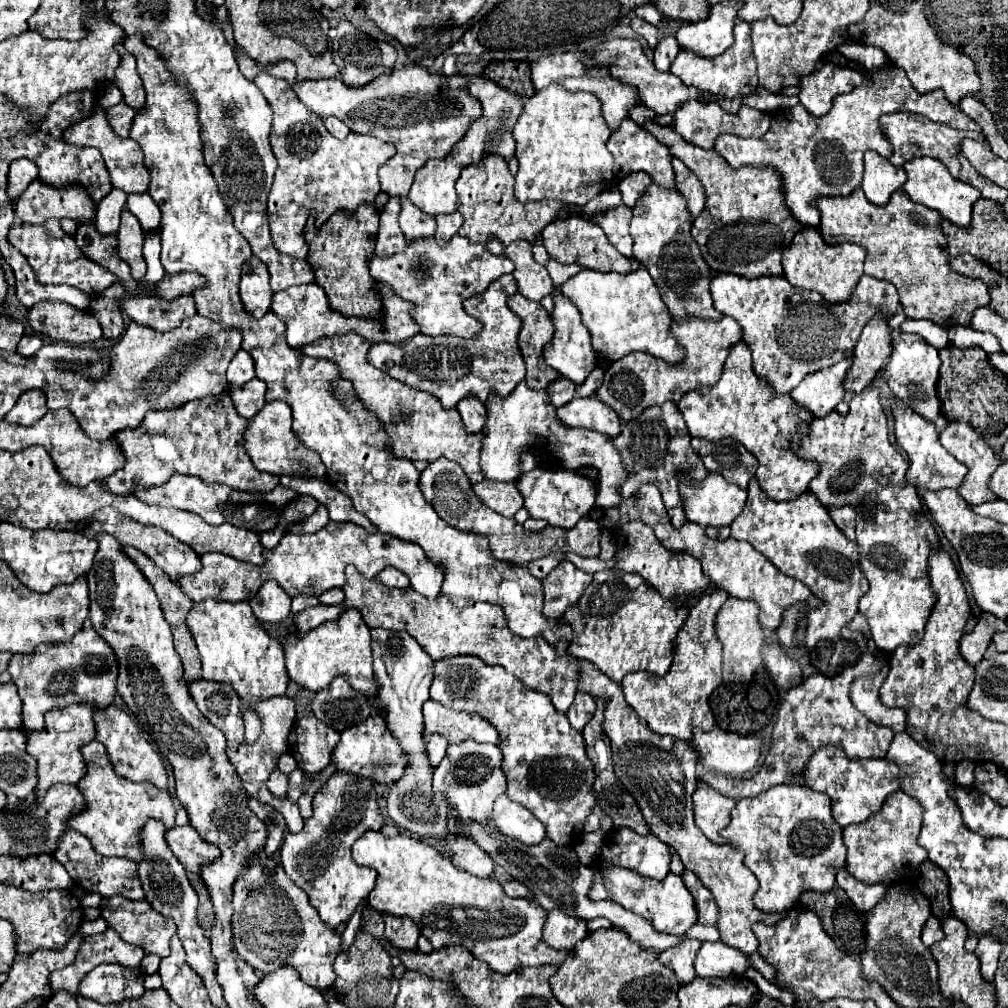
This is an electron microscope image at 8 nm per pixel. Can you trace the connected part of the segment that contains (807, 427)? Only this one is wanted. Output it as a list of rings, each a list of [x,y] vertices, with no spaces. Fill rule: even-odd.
[[[743,341],[733,345],[729,352],[723,374],[713,388],[691,390],[677,402],[689,434],[707,440],[719,440],[723,436],[739,440],[757,458],[759,468],[755,476],[767,496],[777,502],[795,500],[809,490],[809,482],[819,474],[819,464],[799,458],[789,446],[799,444],[801,438],[811,432],[815,416],[793,400],[789,392],[777,394],[765,378],[757,378],[751,366],[751,350]]]

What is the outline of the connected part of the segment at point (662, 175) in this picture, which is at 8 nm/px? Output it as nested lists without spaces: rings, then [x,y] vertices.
[[[623,120],[619,130],[615,130],[609,138],[609,152],[615,158],[615,178],[621,180],[633,172],[647,172],[655,184],[663,184],[667,188],[675,186],[675,172],[671,166],[671,152],[663,146],[651,132],[637,126],[633,120]]]

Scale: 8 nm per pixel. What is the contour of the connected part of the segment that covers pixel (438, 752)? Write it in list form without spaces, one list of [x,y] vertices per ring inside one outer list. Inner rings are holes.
[[[433,734],[427,738],[427,748],[429,748],[429,760],[433,766],[439,764],[439,760],[445,756],[445,748],[447,748],[447,740],[443,740],[441,734]]]

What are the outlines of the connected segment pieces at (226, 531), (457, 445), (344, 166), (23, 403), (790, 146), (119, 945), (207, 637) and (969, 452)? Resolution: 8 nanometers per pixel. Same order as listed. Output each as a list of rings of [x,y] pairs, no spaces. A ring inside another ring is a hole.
[[[133,494],[131,496],[115,496],[115,502],[117,502],[117,508],[139,520],[141,524],[151,524],[151,526],[159,526],[163,528],[165,532],[171,532],[175,534],[175,538],[183,540],[185,544],[189,544],[191,548],[195,548],[195,552],[199,552],[199,556],[205,554],[205,550],[209,552],[221,552],[221,554],[227,554],[227,556],[233,556],[237,560],[243,560],[243,562],[251,562],[251,564],[257,564],[261,566],[265,562],[265,558],[261,556],[263,552],[263,546],[259,544],[259,536],[255,532],[247,532],[243,528],[235,528],[233,524],[221,524],[221,526],[213,526],[213,524],[207,524],[201,516],[195,516],[191,512],[179,512],[179,510],[173,510],[173,508],[159,508],[159,506],[149,506],[149,504],[143,504],[139,498],[135,498]]]
[[[351,332],[335,338],[317,340],[317,344],[309,344],[307,348],[301,348],[301,352],[315,358],[333,360],[339,366],[343,378],[355,384],[357,396],[367,404],[371,412],[375,412],[375,416],[379,416],[379,420],[383,420],[387,434],[393,440],[395,456],[403,456],[409,460],[427,460],[427,462],[435,462],[441,456],[445,456],[449,460],[459,462],[471,482],[481,482],[485,478],[479,466],[483,434],[481,432],[469,434],[463,426],[457,408],[449,408],[449,410],[443,408],[437,396],[413,390],[407,384],[387,376],[385,372],[371,368],[367,364],[367,348],[369,344],[359,334]]]
[[[259,72],[253,80],[269,106],[273,108],[271,124],[271,148],[277,158],[277,172],[273,188],[267,196],[267,216],[273,244],[279,252],[289,256],[307,258],[307,242],[303,238],[303,228],[309,216],[317,218],[321,226],[337,210],[355,210],[363,202],[373,202],[379,194],[379,168],[395,154],[395,146],[381,142],[373,136],[349,134],[345,140],[333,138],[323,120],[307,108],[307,120],[303,122],[297,110],[305,108],[299,96],[291,90],[287,80],[275,78],[267,72]]]
[[[27,390],[21,394],[21,398],[17,400],[17,404],[13,406],[13,410],[5,416],[7,422],[11,424],[21,424],[21,426],[31,426],[35,424],[35,420],[41,420],[47,414],[47,406],[45,406],[45,394],[39,390]]]
[[[885,64],[883,68],[873,70],[869,76],[865,76],[863,82],[861,82],[861,86],[857,86],[853,92],[835,96],[833,108],[825,116],[819,116],[819,118],[811,116],[801,104],[785,108],[785,110],[777,110],[777,112],[771,114],[771,128],[763,136],[763,140],[739,138],[739,136],[733,136],[733,134],[723,134],[715,142],[715,150],[733,168],[741,168],[745,164],[751,164],[751,166],[773,166],[773,168],[777,168],[781,172],[781,176],[783,176],[785,200],[787,200],[787,206],[791,208],[791,214],[799,222],[803,222],[805,226],[819,226],[821,212],[819,212],[819,208],[813,206],[813,202],[819,196],[849,196],[855,188],[859,188],[861,182],[863,182],[863,154],[867,150],[877,150],[883,156],[891,156],[893,154],[893,146],[891,146],[889,138],[885,136],[883,126],[879,122],[879,118],[883,114],[893,114],[893,112],[925,114],[927,118],[931,118],[935,122],[943,122],[943,124],[953,126],[953,128],[981,132],[979,124],[975,120],[971,120],[965,112],[961,112],[959,106],[951,104],[941,90],[927,92],[927,94],[917,94],[915,88],[911,88],[911,82],[907,80],[907,74],[903,72],[903,68],[897,68],[893,64]]]
[[[107,928],[101,934],[85,936],[81,948],[77,950],[77,958],[63,970],[55,970],[51,974],[51,988],[69,990],[72,994],[78,993],[79,980],[91,972],[99,964],[123,964],[127,968],[139,966],[145,952],[135,946],[123,942],[117,932]]]
[[[207,598],[195,604],[187,616],[189,630],[197,642],[203,678],[213,682],[225,682],[235,688],[241,698],[241,714],[245,722],[245,742],[253,744],[261,732],[261,720],[253,710],[253,704],[283,696],[289,684],[289,676],[283,664],[283,648],[279,640],[271,638],[257,622],[247,602],[223,606],[215,598]]]
[[[949,422],[947,430],[941,434],[941,444],[949,454],[953,454],[957,460],[967,464],[967,468],[969,468],[969,474],[965,476],[965,480],[959,488],[959,494],[967,500],[967,504],[977,506],[983,502],[997,500],[995,492],[989,488],[989,480],[991,480],[991,474],[995,472],[995,466],[999,464],[999,458],[995,456],[993,448],[983,440],[983,436],[979,432],[975,432],[975,428],[971,428],[971,424],[967,424],[967,422]]]

